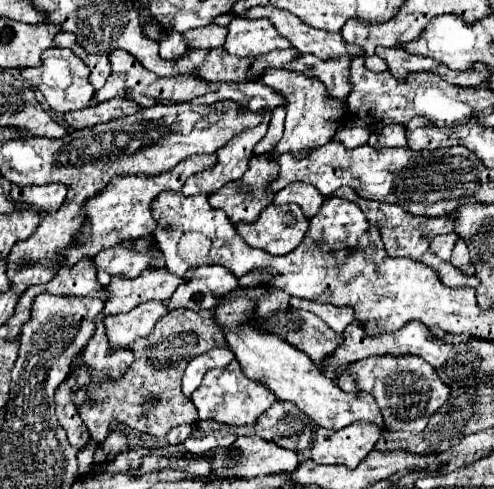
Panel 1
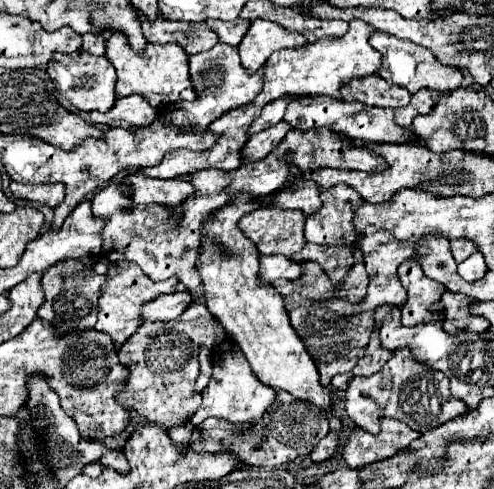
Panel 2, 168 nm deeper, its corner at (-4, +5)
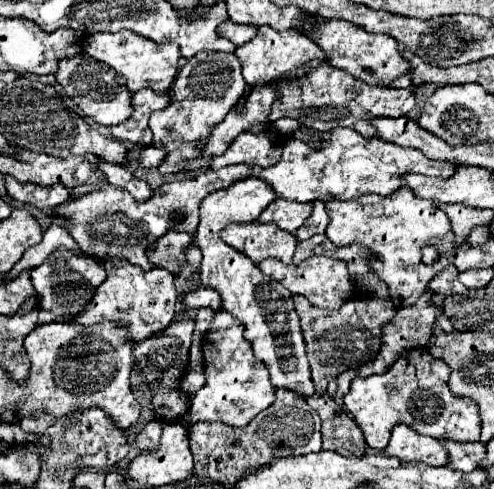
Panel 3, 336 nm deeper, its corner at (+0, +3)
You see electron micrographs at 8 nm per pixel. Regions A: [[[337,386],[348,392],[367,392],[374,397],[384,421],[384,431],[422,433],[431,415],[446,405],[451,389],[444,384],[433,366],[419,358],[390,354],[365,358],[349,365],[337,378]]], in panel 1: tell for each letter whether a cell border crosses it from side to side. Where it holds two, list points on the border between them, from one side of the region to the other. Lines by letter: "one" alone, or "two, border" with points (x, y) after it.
A: one

